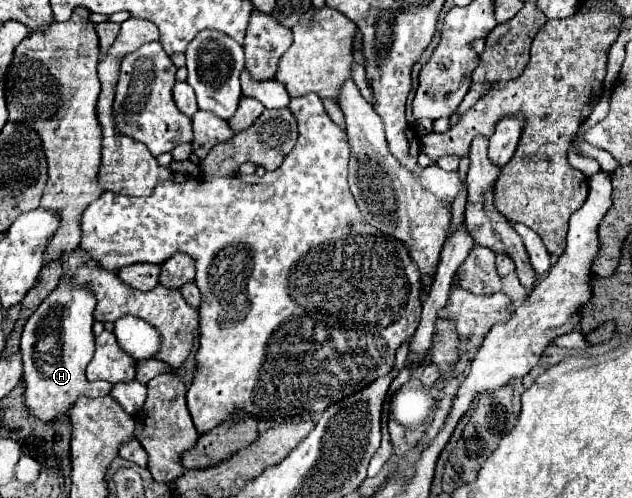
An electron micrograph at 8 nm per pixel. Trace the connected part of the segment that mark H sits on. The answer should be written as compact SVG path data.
M78 247L64 259L62 267L66 277L60 279L58 287L50 293L46 301L32 313L28 319L24 333L22 333L22 359L24 359L24 405L26 409L40 421L56 421L62 415L70 413L72 403L76 403L78 397L106 397L112 389L108 385L106 389L94 389L98 385L90 383L86 379L86 365L94 357L94 305L96 297L86 289L84 285L78 285L70 279L72 271L80 265L96 265L94 261L84 257L84 251Z

